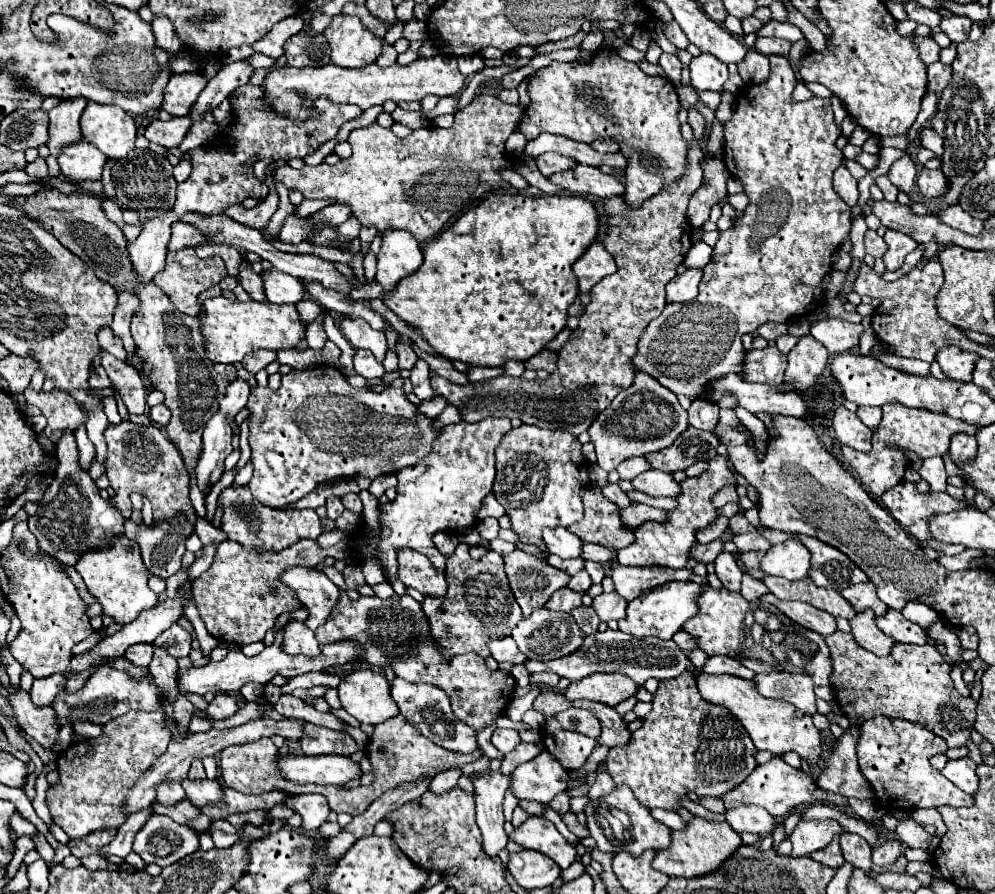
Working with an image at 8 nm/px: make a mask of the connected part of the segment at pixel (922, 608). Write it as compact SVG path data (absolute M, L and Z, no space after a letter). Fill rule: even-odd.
M909 601L909 603L903 607L903 617L913 619L915 623L927 627L927 625L931 625L931 623L935 623L935 621L939 619L939 613L937 613L933 607L925 605L925 603Z

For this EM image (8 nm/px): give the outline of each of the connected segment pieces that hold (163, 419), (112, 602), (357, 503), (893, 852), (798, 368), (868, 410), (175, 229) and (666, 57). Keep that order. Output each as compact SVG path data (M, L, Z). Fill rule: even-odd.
M157 405L157 407L151 407L149 411L149 417L159 425L159 427L165 427L171 419L171 411L165 407L165 405Z
M113 535L109 547L85 551L75 563L77 573L83 577L89 593L103 605L103 611L117 623L133 621L141 611L157 605L157 595L149 589L147 567L141 559L141 551L127 535Z
M347 493L347 495L343 495L341 497L343 499L343 505L345 505L345 509L347 511L351 511L351 513L355 513L355 515L361 515L361 499L359 499L359 495L357 493Z
M891 839L891 841L887 841L885 845L879 845L879 847L873 849L873 863L875 863L877 867L893 865L893 863L899 859L901 853L903 853L901 845L895 843L895 839Z
M811 335L799 337L797 345L787 353L785 379L795 381L799 391L805 391L825 371L829 353Z
M859 407L857 415L869 429L875 429L881 421L881 407Z
M177 221L171 227L171 239L169 239L167 251L179 251L179 249L187 249L187 247L197 247L201 243L205 243L205 237L201 233L197 233L195 227Z
M663 53L661 59L659 59L659 65L663 67L663 71L667 73L667 77L675 83L681 79L681 61L677 55L669 55L669 53Z

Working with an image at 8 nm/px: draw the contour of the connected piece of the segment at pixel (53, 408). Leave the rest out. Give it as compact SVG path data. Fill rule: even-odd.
M27 387L23 394L28 405L37 405L47 417L45 435L53 443L57 443L65 427L75 431L79 425L85 423L85 411L81 411L81 407L77 407L77 403L73 403L73 399L69 399L69 395L65 395L63 391L53 389L51 393L37 393Z

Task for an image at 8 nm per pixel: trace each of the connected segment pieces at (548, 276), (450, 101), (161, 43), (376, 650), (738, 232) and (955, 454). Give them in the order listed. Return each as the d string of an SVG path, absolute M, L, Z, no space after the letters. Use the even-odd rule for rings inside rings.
M489 193L449 229L425 243L425 261L419 271L403 279L383 303L399 319L419 327L427 343L453 361L481 367L501 367L509 359L527 361L543 351L567 325L567 309L579 295L573 263L597 239L597 233L599 215L589 199L575 195L529 197L521 193Z
M445 97L445 99L439 101L439 105L433 111L423 113L423 115L425 115L425 119L431 119L433 121L435 117L439 117L443 113L455 113L455 105L457 105L457 97Z
M155 17L151 27L153 27L153 35L155 35L155 45L159 49L163 49L167 53L171 53L171 51L177 53L183 49L181 41L177 41L177 37L175 37L175 31L173 31L173 25L169 23L169 19Z
M345 593L339 595L329 619L317 627L315 637L321 645L337 641L355 641L361 645L361 655L373 667L391 667L397 677L409 683L431 683L441 687L451 699L451 709L459 721L475 731L493 725L505 715L505 707L513 699L515 679L505 671L489 671L483 657L477 653L445 657L437 639L429 629L429 619L421 605L409 595L395 595L391 599L359 597L351 599Z
M769 55L769 79L757 85L749 85L743 87L741 93L737 95L737 109L733 113L733 117L725 123L725 165L731 171L733 177L741 179L741 183L745 185L745 193L749 195L749 207L745 209L743 217L735 221L735 225L727 231L721 233L717 245L713 247L713 255L711 261L705 265L703 269L703 279L699 283L699 295L697 299L689 301L689 303L667 303L665 311L653 319L645 331L645 335L641 335L639 343L637 343L637 371L645 371L649 375L653 375L661 385L665 385L669 391L673 391L675 395L687 395L691 399L699 399L701 391L705 391L705 383L709 383L709 379L717 379L725 373L737 373L741 371L741 359L743 359L743 345L741 345L741 337L745 333L753 333L761 323L765 321L777 321L777 323L785 323L791 317L797 315L809 315L817 309L823 307L823 277L829 273L829 263L831 263L831 255L849 239L849 231L851 231L851 207L835 193L833 189L833 173L835 169L841 165L843 161L843 153L841 149L837 149L835 141L839 137L839 127L835 123L833 111L831 111L831 101L801 101L801 103L793 103L791 101L791 93L793 87L797 85L797 75L791 67L791 63L787 61L787 57L779 57L779 55ZM667 375L681 379L683 383L673 383L667 381Z
M953 435L951 439L951 461L953 463L973 463L977 455L977 441L973 435Z

